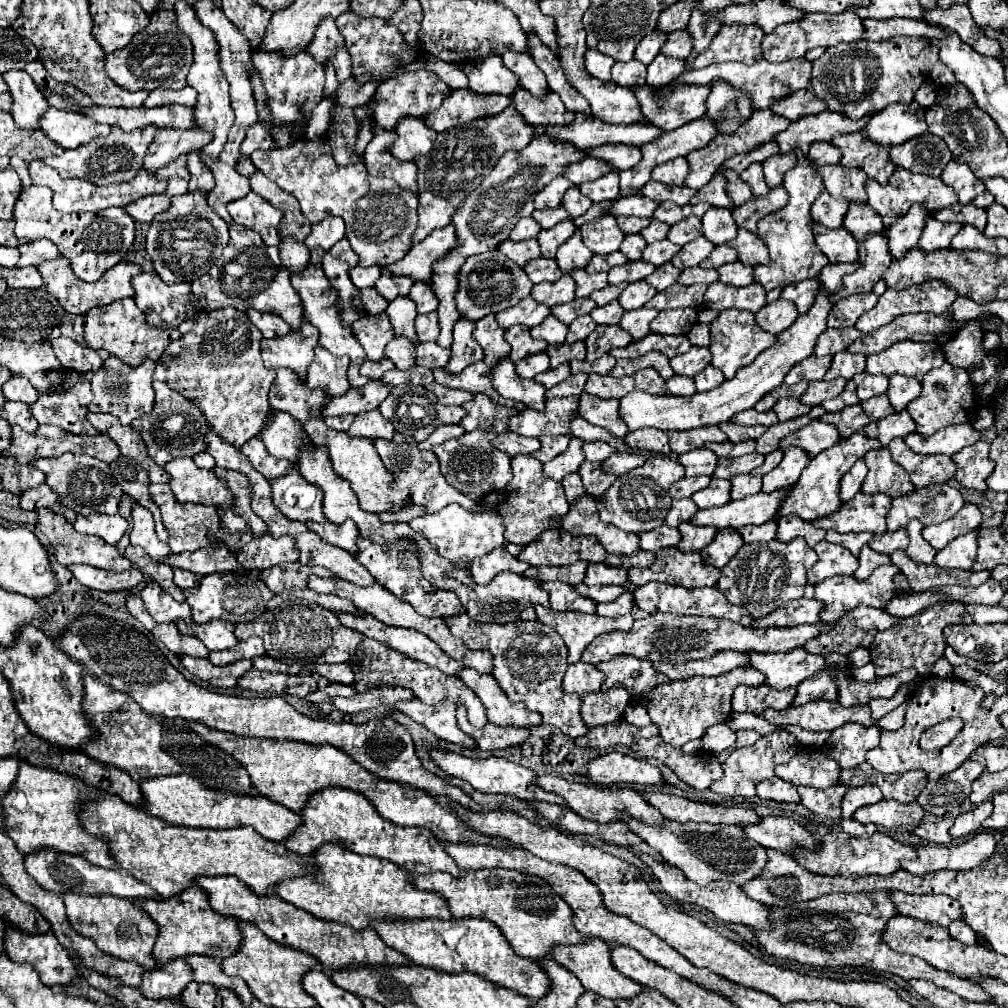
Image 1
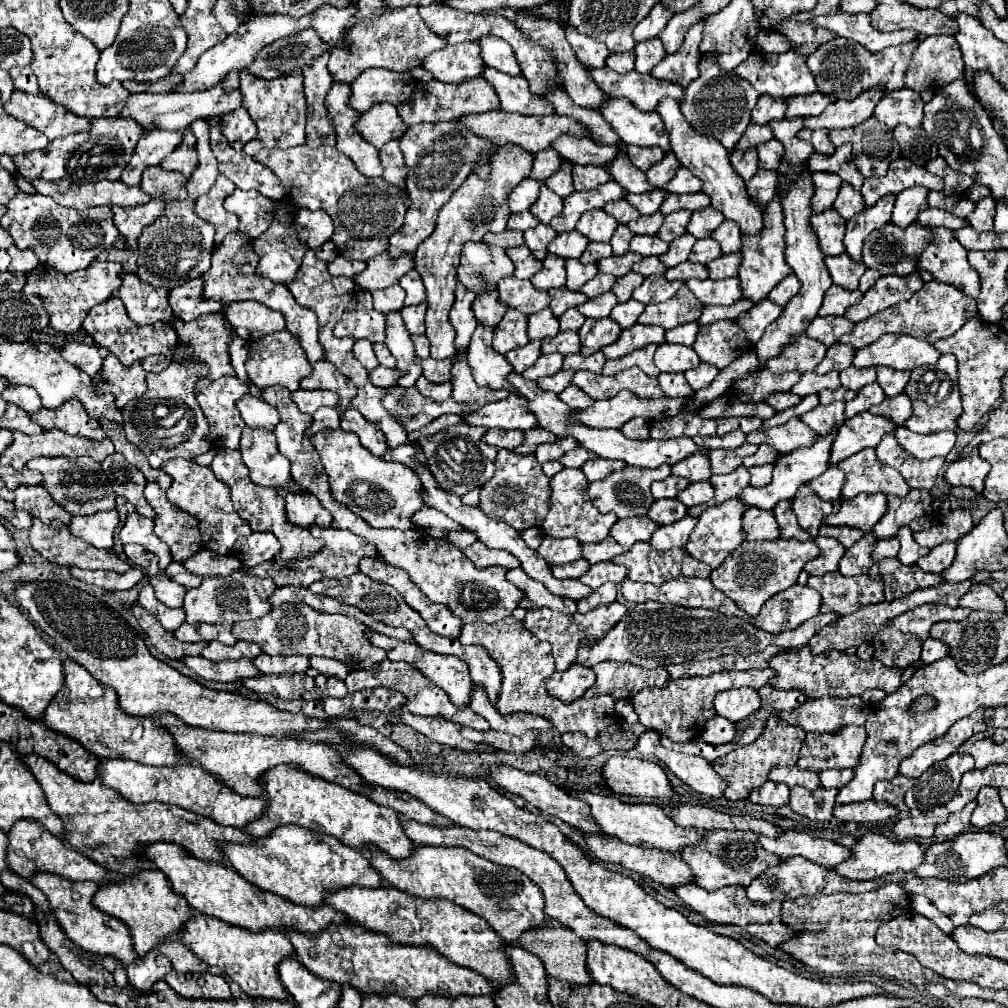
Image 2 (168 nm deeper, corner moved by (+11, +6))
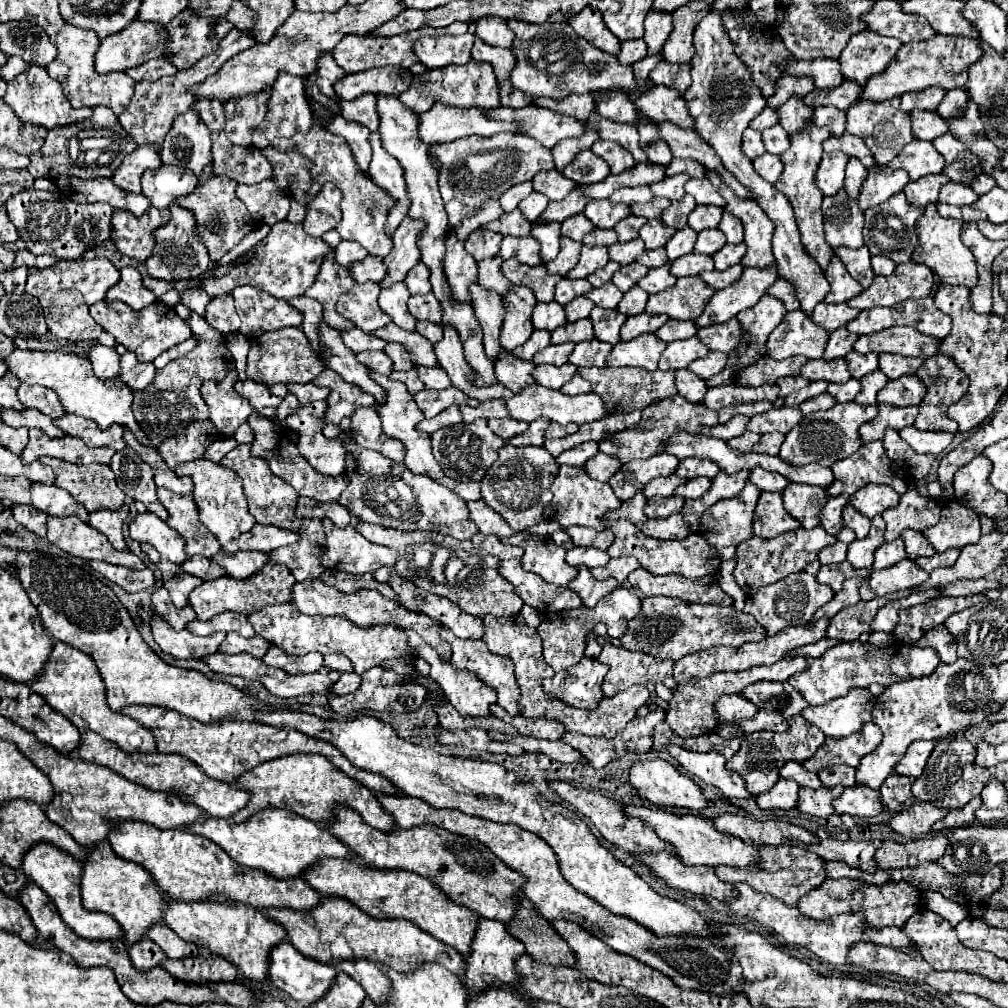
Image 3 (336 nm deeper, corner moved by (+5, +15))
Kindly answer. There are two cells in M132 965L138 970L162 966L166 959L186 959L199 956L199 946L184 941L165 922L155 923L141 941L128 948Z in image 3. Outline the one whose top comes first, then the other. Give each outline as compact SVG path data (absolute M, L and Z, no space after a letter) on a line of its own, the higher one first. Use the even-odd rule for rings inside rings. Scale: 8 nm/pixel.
M163 921L152 925L146 936L159 945L168 959L178 960L199 956L199 946L181 939Z
M144 936L141 941L135 942L128 948L132 965L138 970L151 970L156 966L162 966L166 959L164 951L154 941Z

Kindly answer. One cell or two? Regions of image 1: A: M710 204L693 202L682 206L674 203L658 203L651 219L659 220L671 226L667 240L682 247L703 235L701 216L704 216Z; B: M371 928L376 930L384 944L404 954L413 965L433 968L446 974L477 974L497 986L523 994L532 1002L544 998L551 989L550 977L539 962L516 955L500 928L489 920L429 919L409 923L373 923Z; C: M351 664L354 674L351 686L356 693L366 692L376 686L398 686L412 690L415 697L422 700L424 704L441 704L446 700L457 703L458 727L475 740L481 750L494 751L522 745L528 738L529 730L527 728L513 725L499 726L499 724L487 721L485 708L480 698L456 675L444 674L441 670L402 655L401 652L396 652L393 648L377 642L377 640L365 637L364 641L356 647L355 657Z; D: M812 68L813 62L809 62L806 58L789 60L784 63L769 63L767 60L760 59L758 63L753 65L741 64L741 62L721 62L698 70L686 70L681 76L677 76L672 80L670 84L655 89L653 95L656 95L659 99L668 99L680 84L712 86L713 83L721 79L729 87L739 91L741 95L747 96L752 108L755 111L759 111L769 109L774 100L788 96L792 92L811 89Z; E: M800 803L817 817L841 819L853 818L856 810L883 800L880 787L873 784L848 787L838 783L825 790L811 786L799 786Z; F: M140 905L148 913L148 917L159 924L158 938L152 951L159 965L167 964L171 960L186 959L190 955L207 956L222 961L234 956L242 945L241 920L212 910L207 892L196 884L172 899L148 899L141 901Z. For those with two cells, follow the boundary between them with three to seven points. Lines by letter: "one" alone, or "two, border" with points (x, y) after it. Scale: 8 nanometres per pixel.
A: two, border (700, 218), (696, 215), (690, 215), (671, 226)
B: one
C: two, border (457, 703), (460, 701), (463, 704), (466, 709), (467, 719), (477, 727), (486, 720)
D: one
E: two, border (849, 787), (841, 798), (841, 818)
F: one

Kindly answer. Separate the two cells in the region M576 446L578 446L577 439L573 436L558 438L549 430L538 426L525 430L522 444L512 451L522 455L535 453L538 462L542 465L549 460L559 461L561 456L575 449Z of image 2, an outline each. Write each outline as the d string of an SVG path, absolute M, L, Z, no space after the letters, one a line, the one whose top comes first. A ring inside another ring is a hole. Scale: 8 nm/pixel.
M540 426L530 428L530 430L524 431L524 439L520 446L517 449L512 450L516 454L531 454L535 453L535 449L546 442L554 442L558 437L555 434L541 428Z
M564 436L554 440L554 442L546 442L540 444L535 449L536 458L541 465L549 460L558 460L565 455L567 451L575 449L578 446L577 439L573 436Z

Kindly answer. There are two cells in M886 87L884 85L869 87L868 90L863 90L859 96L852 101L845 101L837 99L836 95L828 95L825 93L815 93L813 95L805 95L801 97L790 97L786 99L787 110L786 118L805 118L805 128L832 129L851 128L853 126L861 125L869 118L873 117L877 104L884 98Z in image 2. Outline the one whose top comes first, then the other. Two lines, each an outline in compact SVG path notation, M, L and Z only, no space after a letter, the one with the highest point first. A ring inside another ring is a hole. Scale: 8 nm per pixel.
M880 85L863 90L852 101L837 99L820 116L805 118L804 127L830 131L861 125L861 122L873 117L877 104L884 98L885 93L886 87Z
M825 93L787 98L786 118L820 116L827 106L832 105L832 103L836 101L836 95L828 95Z

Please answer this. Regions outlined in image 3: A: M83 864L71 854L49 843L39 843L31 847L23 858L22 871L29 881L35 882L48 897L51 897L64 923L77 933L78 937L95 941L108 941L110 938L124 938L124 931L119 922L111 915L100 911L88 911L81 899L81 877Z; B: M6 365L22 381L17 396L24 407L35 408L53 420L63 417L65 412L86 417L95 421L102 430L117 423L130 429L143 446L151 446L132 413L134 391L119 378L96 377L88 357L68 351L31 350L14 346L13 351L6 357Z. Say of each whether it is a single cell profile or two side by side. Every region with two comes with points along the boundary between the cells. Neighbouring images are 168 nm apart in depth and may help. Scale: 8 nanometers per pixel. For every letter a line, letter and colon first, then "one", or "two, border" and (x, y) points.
A: one
B: two, border (22, 384), (41, 384), (47, 386), (57, 396), (58, 401), (66, 411)

